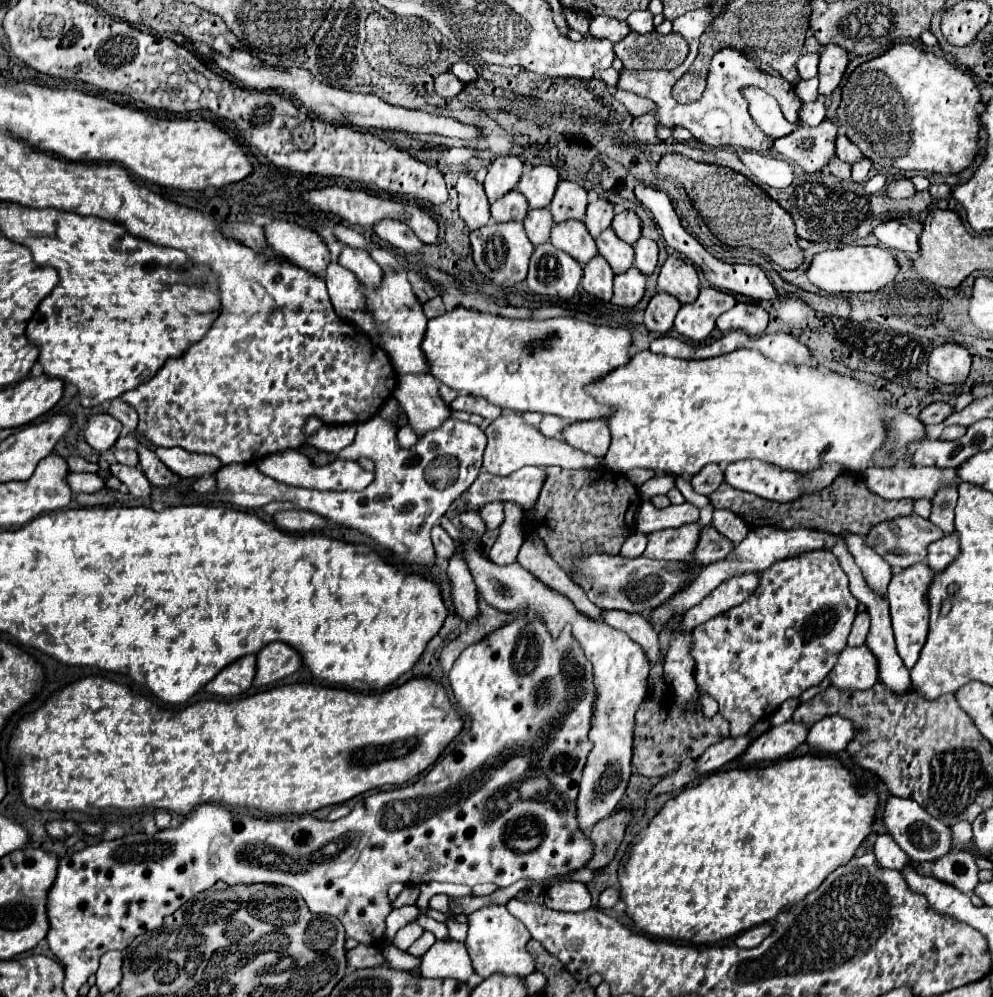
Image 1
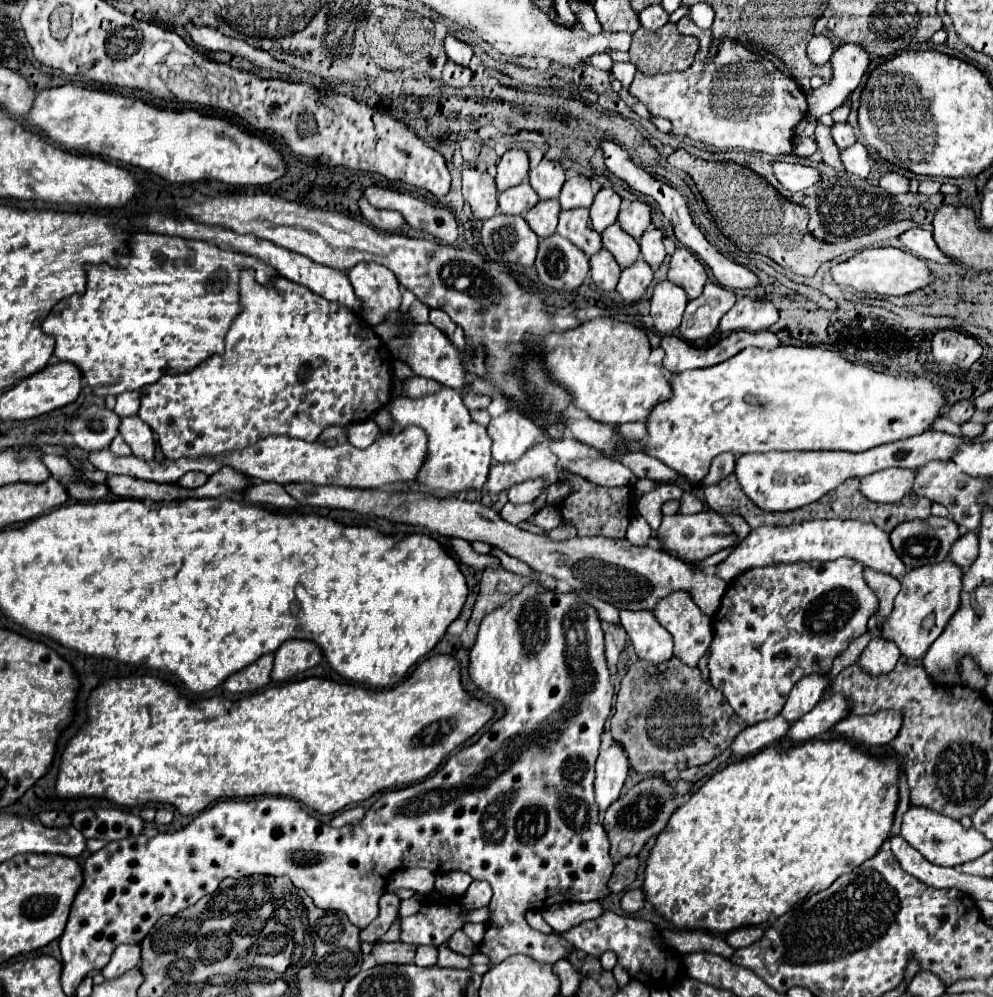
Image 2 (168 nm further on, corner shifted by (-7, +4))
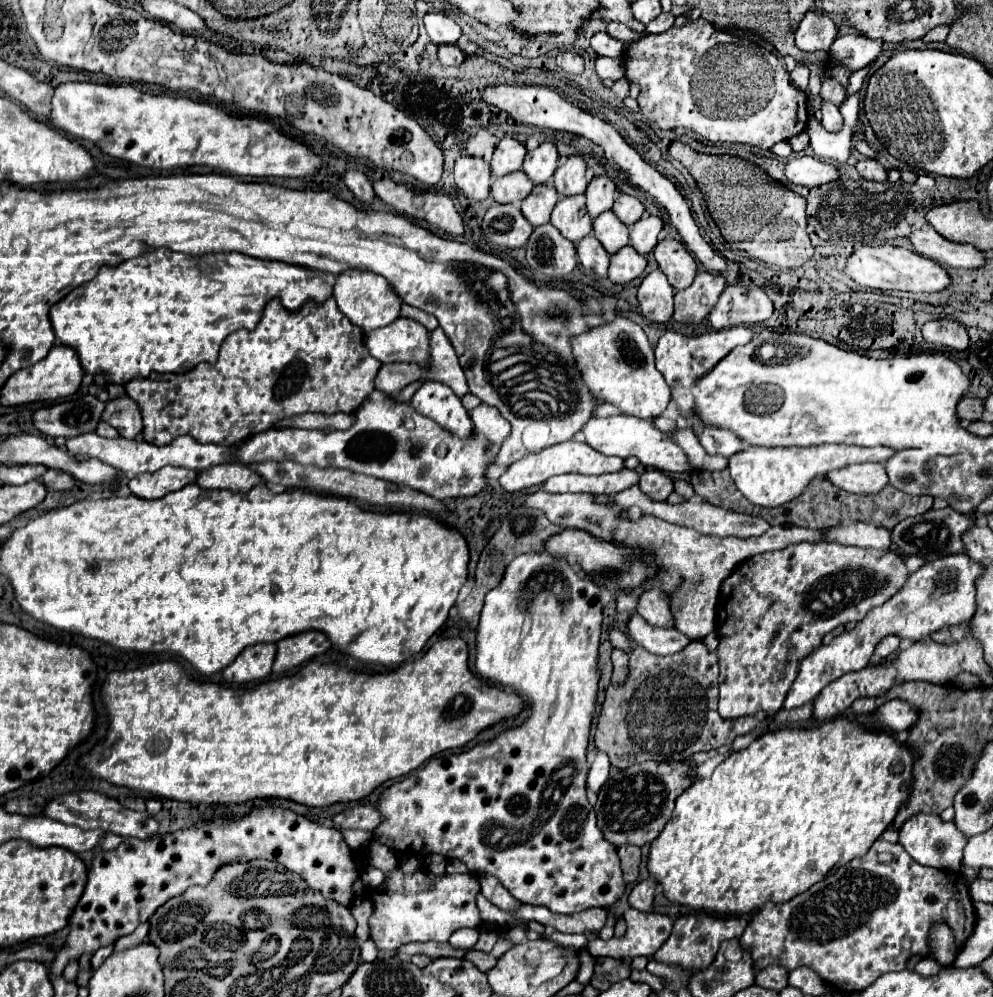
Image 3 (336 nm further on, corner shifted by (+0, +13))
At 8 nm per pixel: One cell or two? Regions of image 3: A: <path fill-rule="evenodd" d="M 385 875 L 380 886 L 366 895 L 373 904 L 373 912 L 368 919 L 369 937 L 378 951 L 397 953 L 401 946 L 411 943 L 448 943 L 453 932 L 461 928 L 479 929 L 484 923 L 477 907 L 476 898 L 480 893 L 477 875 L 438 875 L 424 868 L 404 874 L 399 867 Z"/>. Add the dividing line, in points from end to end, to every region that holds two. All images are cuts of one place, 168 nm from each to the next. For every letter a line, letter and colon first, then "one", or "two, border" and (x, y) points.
A: one

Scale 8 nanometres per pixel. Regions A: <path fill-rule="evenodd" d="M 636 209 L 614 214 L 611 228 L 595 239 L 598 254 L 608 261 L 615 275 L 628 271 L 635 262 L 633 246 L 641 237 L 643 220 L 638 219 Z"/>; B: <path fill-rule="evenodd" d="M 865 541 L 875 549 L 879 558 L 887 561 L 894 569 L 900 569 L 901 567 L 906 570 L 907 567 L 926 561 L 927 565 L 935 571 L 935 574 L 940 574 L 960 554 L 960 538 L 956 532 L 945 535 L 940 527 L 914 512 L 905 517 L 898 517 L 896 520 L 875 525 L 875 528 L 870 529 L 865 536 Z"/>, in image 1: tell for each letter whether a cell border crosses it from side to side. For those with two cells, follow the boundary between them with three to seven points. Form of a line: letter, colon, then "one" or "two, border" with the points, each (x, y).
A: two, border (611, 227), (622, 240), (632, 246)
B: two, border (945, 535), (927, 548), (926, 560)

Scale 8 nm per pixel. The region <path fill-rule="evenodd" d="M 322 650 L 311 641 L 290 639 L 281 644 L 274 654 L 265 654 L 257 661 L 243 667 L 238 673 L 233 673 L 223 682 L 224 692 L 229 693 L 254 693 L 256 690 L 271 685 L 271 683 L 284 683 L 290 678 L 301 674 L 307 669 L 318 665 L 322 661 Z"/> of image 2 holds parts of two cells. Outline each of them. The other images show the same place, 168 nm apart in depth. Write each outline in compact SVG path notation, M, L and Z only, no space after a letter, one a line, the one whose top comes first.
M290 639L274 651L272 683L284 683L322 661L322 650L311 641Z
M265 654L257 661L243 667L238 673L233 673L223 682L224 692L229 693L254 693L256 690L269 686L272 683L270 678L274 664L274 654Z

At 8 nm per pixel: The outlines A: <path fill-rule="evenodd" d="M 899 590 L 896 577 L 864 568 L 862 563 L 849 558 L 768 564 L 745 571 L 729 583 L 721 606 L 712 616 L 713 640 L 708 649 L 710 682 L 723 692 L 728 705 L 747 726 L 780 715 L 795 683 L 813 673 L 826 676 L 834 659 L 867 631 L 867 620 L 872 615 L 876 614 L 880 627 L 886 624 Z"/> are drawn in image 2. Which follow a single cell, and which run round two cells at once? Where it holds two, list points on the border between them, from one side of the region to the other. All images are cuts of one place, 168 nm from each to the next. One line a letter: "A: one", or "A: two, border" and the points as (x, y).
A: two, border (863, 567), (861, 572), (862, 579), (877, 598), (876, 613)

